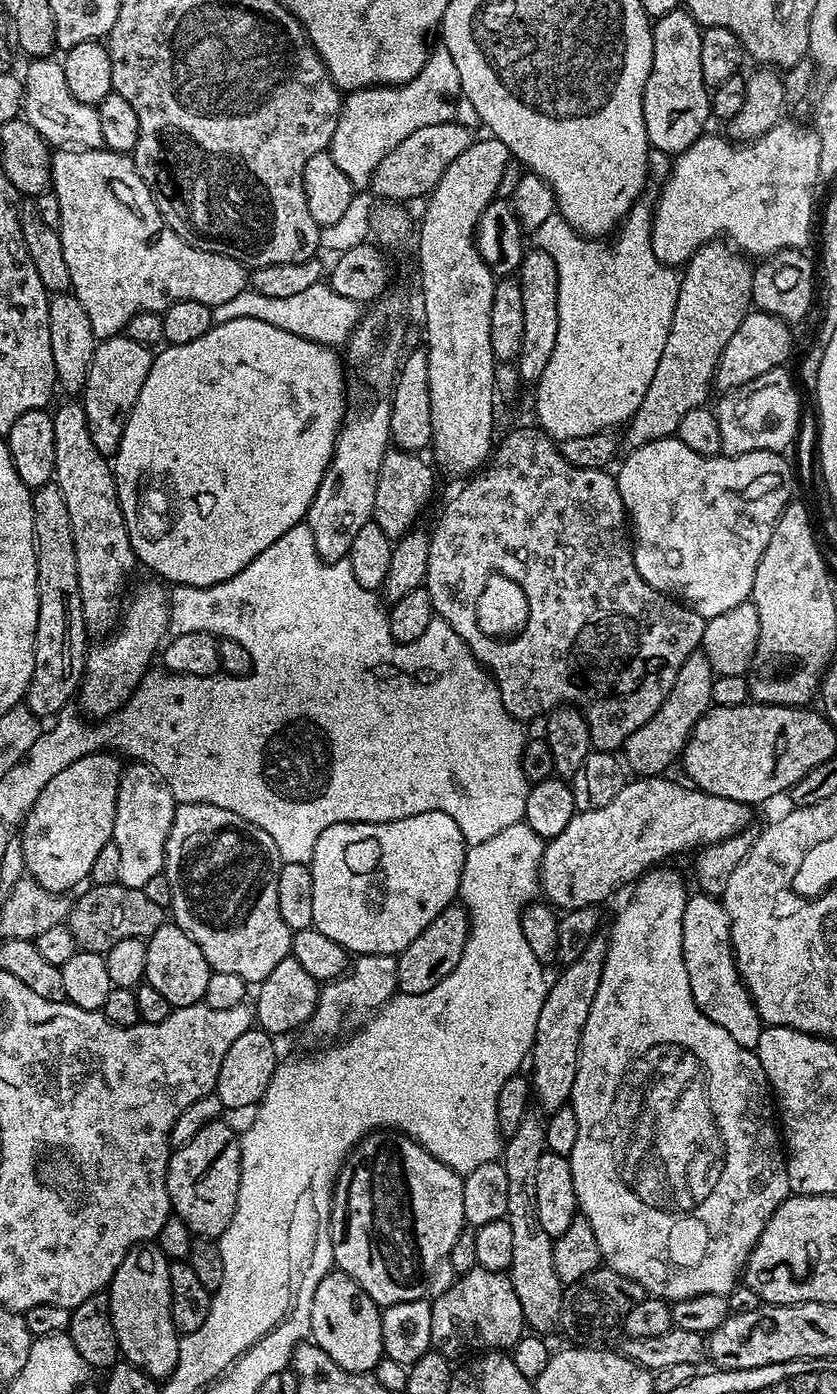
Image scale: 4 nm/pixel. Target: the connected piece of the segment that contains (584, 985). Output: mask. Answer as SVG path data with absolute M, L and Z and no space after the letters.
M597 934L582 950L582 954L572 964L563 969L564 973L555 981L551 981L546 998L542 1002L542 1014L538 1014L538 1030L536 1031L536 1041L532 1044L530 1053L530 1083L535 1099L539 1107L545 1113L557 1112L559 1108L565 1107L571 1101L574 1078L578 1070L578 1058L580 1057L580 1039L582 1030L586 1026L586 1018L590 1014L590 1006L594 1003L594 994L598 994L598 982L602 978L602 966L606 958L608 941L603 935Z

